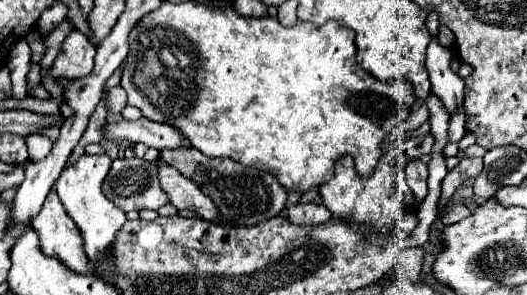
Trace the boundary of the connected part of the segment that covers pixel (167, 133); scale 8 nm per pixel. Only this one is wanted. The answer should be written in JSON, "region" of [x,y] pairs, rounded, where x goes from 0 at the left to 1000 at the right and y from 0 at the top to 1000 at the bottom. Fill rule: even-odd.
{"region":[[[273,397],[254,417],[250,410],[228,410],[216,424],[201,417],[197,444],[213,471],[247,471],[250,485],[273,485],[300,512],[361,498],[357,464],[338,437],[330,437],[326,424],[307,424]]]}

